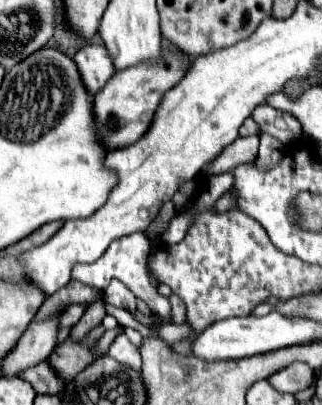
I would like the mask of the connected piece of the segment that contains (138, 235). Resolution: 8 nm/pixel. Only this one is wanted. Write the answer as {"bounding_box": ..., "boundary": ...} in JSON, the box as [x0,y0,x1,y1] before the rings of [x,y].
{"bounding_box":[73,232,171,322],"boundary":[[[133,232],[129,236],[123,236],[123,238],[117,238],[111,242],[111,246],[105,250],[105,254],[95,260],[93,264],[75,264],[73,268],[73,278],[81,280],[83,284],[87,286],[93,286],[97,290],[105,290],[109,286],[109,280],[111,278],[119,278],[123,284],[129,286],[129,290],[135,292],[135,297],[141,298],[143,302],[151,304],[153,310],[157,310],[157,314],[169,322],[171,320],[171,304],[169,304],[169,298],[163,297],[149,282],[147,278],[147,270],[145,270],[145,264],[147,264],[147,252],[149,252],[149,240],[143,232]]]}

